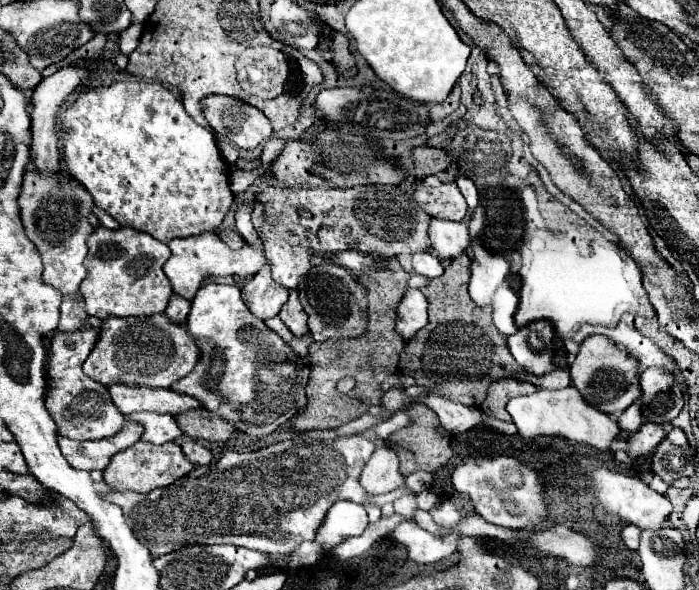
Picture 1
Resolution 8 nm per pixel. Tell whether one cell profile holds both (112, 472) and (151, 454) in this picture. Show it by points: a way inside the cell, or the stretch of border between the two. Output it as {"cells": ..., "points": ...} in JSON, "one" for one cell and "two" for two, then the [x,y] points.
{"cells":"one","points":[[132,466]]}

